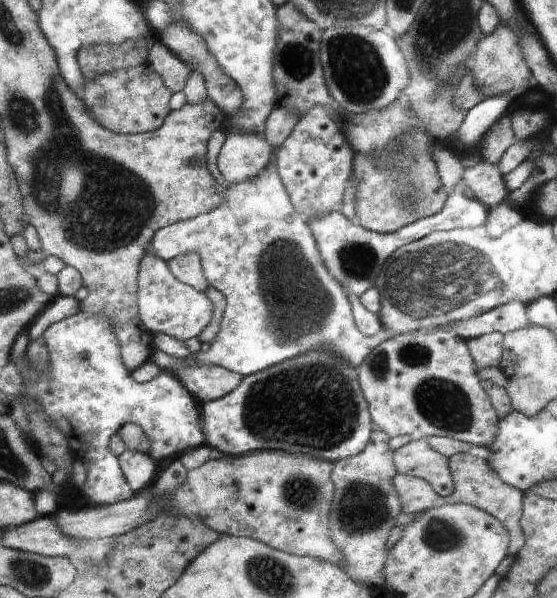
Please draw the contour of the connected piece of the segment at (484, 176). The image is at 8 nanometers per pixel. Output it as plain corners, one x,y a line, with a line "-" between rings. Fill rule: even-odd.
488,157
463,168
462,178
474,198
488,209
502,204
509,194
504,186
504,176
499,172
497,164

